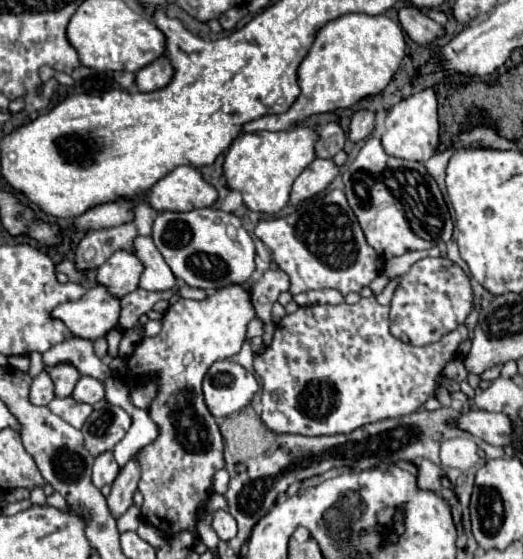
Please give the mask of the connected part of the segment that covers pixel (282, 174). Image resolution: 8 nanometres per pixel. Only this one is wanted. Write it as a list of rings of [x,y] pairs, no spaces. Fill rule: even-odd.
[[[292,127],[272,133],[242,133],[228,147],[224,159],[224,181],[232,191],[242,191],[242,201],[250,211],[274,215],[286,207],[294,179],[314,161],[314,143],[318,135],[310,127]]]

